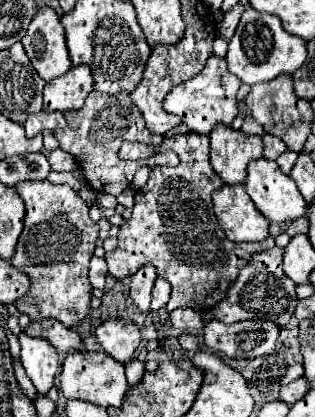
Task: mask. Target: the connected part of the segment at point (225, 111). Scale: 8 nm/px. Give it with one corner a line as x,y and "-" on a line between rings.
212,56
200,74
196,74
194,78
178,84
174,90
170,90
170,94
164,100
164,108
170,114
180,116
190,132
210,134
210,130
216,124
220,124
220,122
222,124
232,124
232,120
236,118
236,114
238,114
236,92
238,92
240,84
242,82
238,82
238,78
234,78
234,74
228,72
226,60
218,58
218,56

